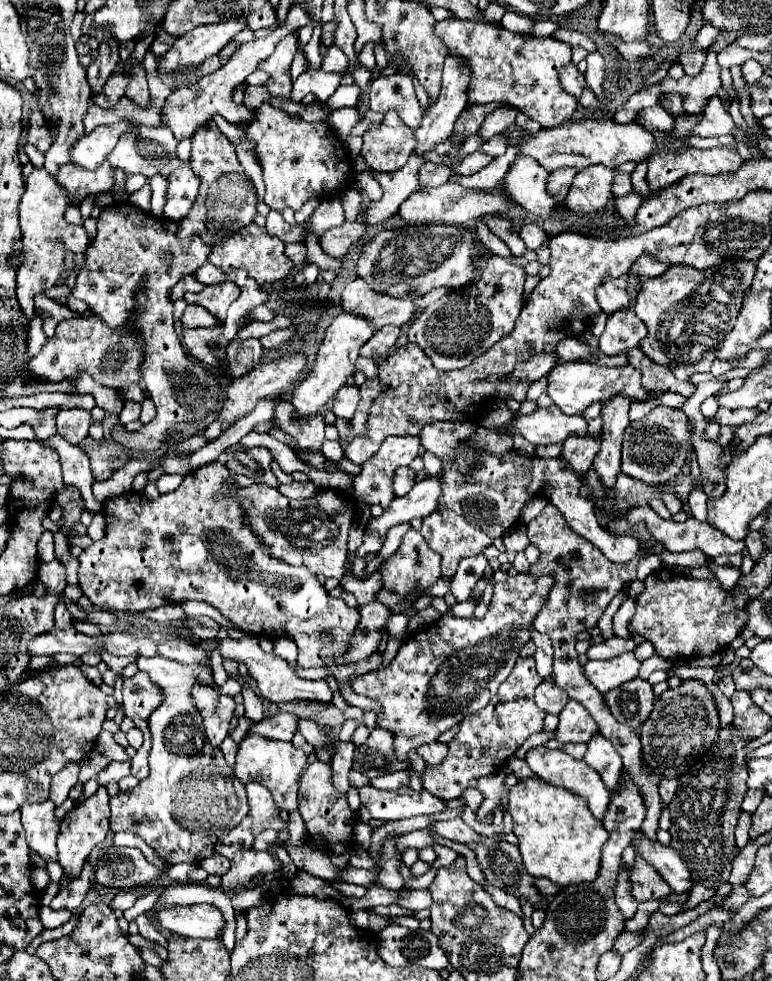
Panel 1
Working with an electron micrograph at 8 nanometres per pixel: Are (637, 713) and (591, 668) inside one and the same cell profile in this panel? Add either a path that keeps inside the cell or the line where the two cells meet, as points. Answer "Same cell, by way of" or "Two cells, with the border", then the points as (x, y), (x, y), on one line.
Two cells, with the border (604, 696), (609, 691), (621, 687), (621, 685), (636, 679), (638, 676)

